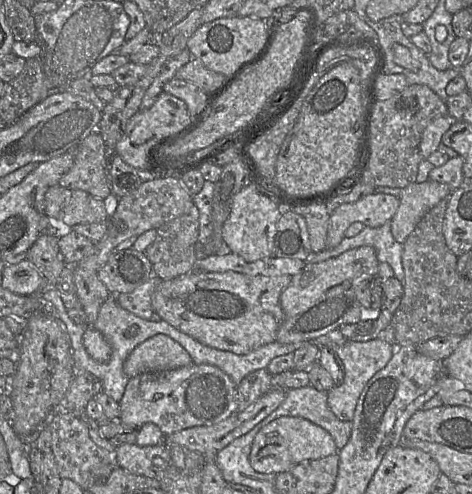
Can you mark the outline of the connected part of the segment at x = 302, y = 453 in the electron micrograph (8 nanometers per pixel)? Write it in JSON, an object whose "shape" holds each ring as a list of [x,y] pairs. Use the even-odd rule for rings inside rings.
{"shape":[[[283,416],[264,426],[255,436],[249,462],[259,473],[282,473],[303,461],[338,454],[333,437],[322,427],[301,417]]]}

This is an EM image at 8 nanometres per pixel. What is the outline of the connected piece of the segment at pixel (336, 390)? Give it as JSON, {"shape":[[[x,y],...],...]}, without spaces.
{"shape":[[[376,338],[366,342],[346,341],[342,345],[332,344],[344,366],[344,380],[339,386],[334,386],[328,392],[328,406],[341,421],[352,422],[358,399],[368,381],[381,369],[383,369],[395,352],[396,346],[389,338]]]}

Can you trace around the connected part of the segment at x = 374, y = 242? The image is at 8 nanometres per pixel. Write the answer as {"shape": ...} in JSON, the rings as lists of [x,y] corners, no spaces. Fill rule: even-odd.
{"shape":[[[391,220],[386,221],[378,228],[365,226],[359,234],[351,238],[344,237],[342,241],[332,249],[325,249],[319,253],[311,252],[305,262],[322,262],[361,246],[373,247],[376,251],[378,261],[389,264],[393,269],[394,277],[403,283],[405,278],[402,265],[403,244],[394,239],[391,232]]]}

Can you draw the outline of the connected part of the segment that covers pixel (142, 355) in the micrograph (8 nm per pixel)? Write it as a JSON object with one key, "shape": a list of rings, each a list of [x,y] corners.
{"shape":[[[157,334],[138,345],[127,357],[123,371],[128,378],[188,366],[192,358],[175,340]]]}

